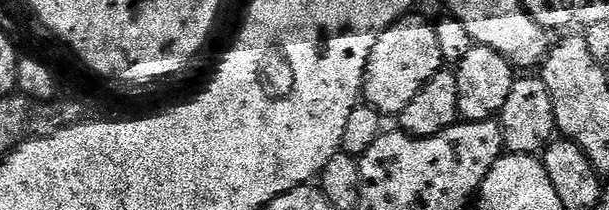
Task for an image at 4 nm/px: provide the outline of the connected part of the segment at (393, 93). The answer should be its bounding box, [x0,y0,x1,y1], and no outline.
[363,18,443,117]

